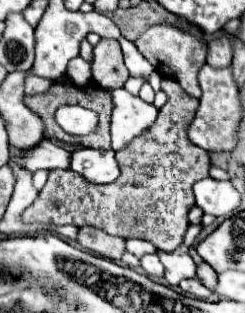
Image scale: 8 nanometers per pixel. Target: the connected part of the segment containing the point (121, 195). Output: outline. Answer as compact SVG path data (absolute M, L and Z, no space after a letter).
M164 79L162 89L168 95L168 103L160 109L156 121L146 131L142 131L130 145L116 151L116 161L122 171L118 181L114 181L106 187L96 187L94 183L88 183L84 177L80 177L78 173L74 173L70 169L52 169L48 173L46 187L40 191L38 199L24 211L22 219L26 223L54 223L54 225L72 225L74 223L76 227L94 225L94 227L104 229L110 235L118 235L124 239L132 239L132 237L146 239L156 249L174 251L182 243L182 237L188 229L188 211L194 205L192 185L198 179L208 177L210 157L204 149L198 149L198 147L194 149L194 145L190 145L190 139L186 137L186 129L190 127L190 121L194 119L194 113L198 109L198 99L190 97L172 79Z

